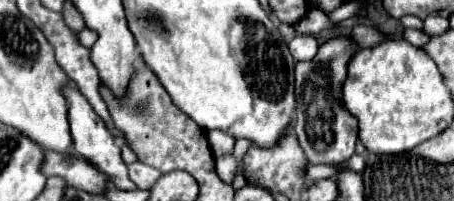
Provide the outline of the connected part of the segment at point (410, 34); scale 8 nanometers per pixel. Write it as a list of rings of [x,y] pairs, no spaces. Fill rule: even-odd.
[[[405,29],[403,31],[403,39],[409,41],[411,45],[415,45],[415,47],[423,47],[429,41],[429,35],[419,31],[419,29]]]

